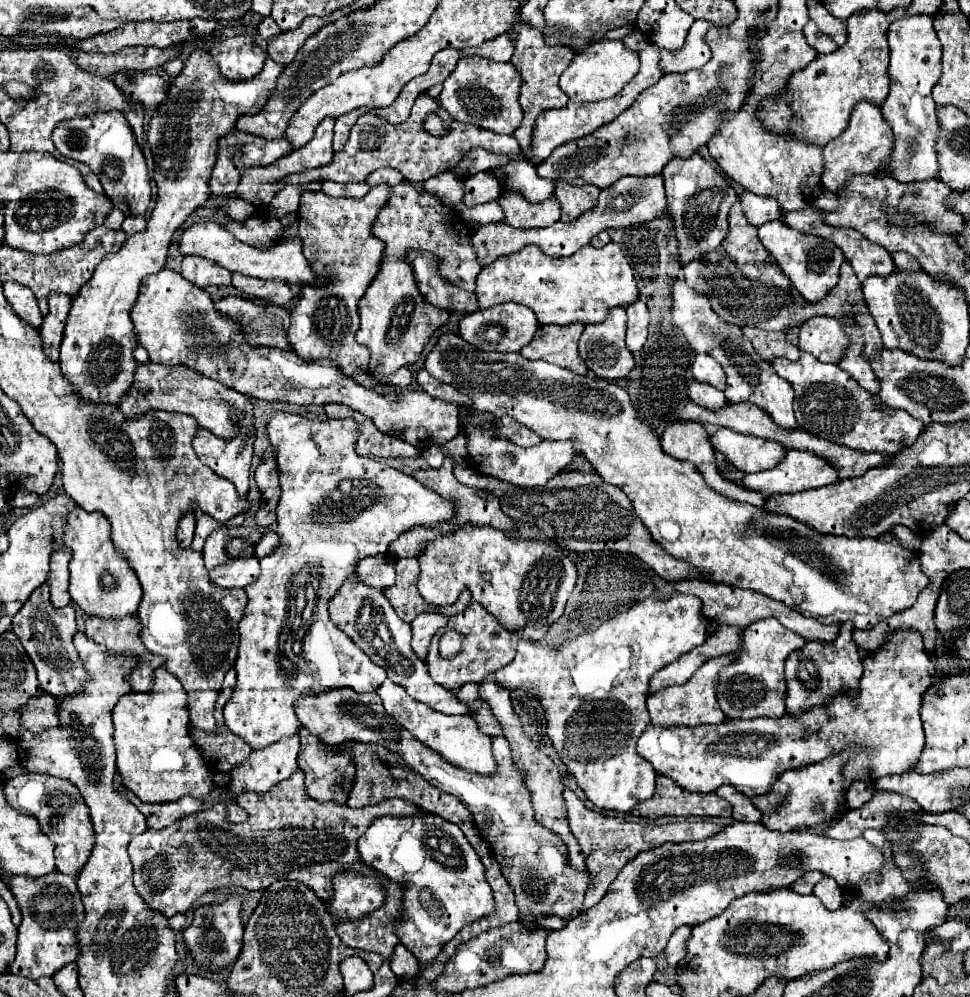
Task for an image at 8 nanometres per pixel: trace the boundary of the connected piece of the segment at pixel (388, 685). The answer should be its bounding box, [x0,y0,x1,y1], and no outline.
[376,680,496,774]

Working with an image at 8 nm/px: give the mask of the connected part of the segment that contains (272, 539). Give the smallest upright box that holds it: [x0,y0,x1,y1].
[256,532,280,558]

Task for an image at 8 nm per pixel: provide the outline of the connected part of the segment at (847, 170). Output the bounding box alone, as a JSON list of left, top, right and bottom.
[822,102,892,192]

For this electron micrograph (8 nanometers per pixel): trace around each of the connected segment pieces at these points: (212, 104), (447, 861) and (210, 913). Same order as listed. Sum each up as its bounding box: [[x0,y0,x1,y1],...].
[[58,48,284,404],[358,810,494,964],[184,894,244,972]]

